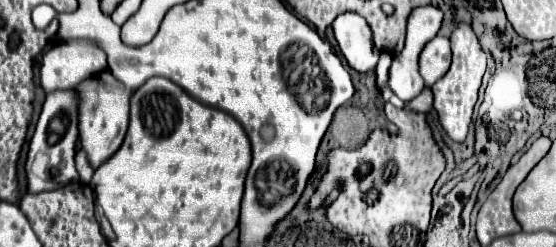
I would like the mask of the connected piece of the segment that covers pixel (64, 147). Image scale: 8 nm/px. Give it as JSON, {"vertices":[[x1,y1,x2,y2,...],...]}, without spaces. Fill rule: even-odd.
{"vertices":[[67,89,67,91,49,93,47,99,45,99,45,103,43,103,39,121,37,121,37,125,35,125,35,131,33,131,33,137,29,139,29,151,27,151,27,161,25,161,25,165,31,165,33,159,35,159,35,155,37,155,39,151,45,151,45,153,51,157,51,167,59,169,59,175,51,179,57,187,67,185,67,183,71,183,71,181,79,181,79,173,77,173,75,161,73,161,75,143,77,143,75,91,73,91,73,89]]}

